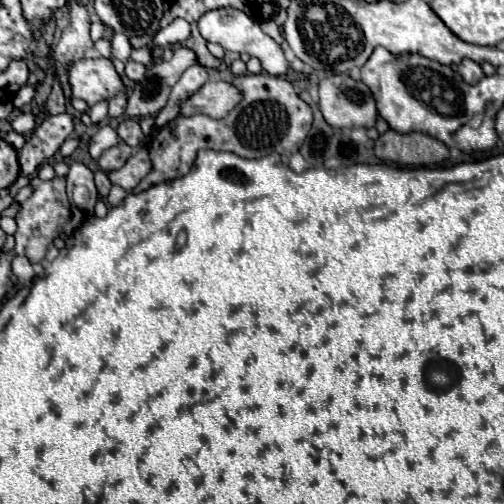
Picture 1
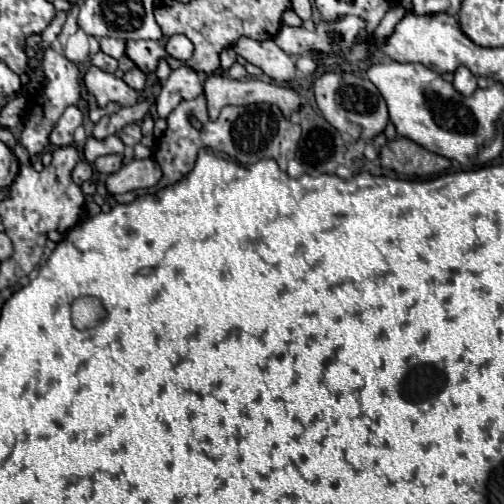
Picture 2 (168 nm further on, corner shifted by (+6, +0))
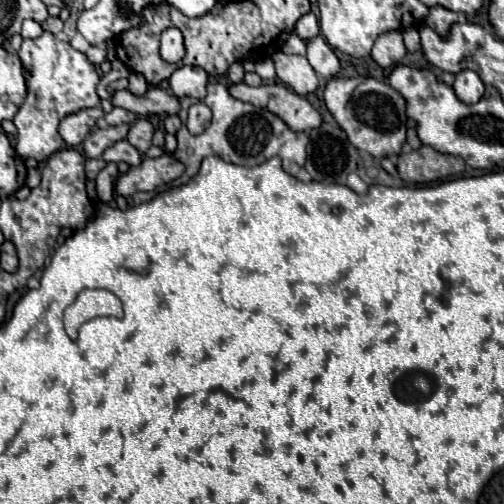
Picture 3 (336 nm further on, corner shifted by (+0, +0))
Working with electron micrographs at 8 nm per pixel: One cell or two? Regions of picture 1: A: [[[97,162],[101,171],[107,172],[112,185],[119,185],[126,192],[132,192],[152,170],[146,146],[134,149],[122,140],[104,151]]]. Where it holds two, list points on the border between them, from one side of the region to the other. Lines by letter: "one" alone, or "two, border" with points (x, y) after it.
A: two, border (134, 149), (122, 166), (107, 172)

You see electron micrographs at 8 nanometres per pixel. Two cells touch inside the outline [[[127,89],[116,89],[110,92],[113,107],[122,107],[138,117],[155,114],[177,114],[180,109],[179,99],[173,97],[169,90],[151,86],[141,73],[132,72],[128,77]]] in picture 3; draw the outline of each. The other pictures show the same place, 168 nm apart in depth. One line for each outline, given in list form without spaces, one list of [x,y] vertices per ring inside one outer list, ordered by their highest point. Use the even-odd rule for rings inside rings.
[[[132,72],[128,77],[129,89],[134,95],[145,95],[149,89],[149,83],[141,73]]]
[[[149,86],[145,95],[134,95],[129,89],[116,89],[110,92],[113,107],[122,107],[138,117],[155,114],[177,114],[180,109],[179,99],[173,97],[169,90],[164,91],[159,86]]]

